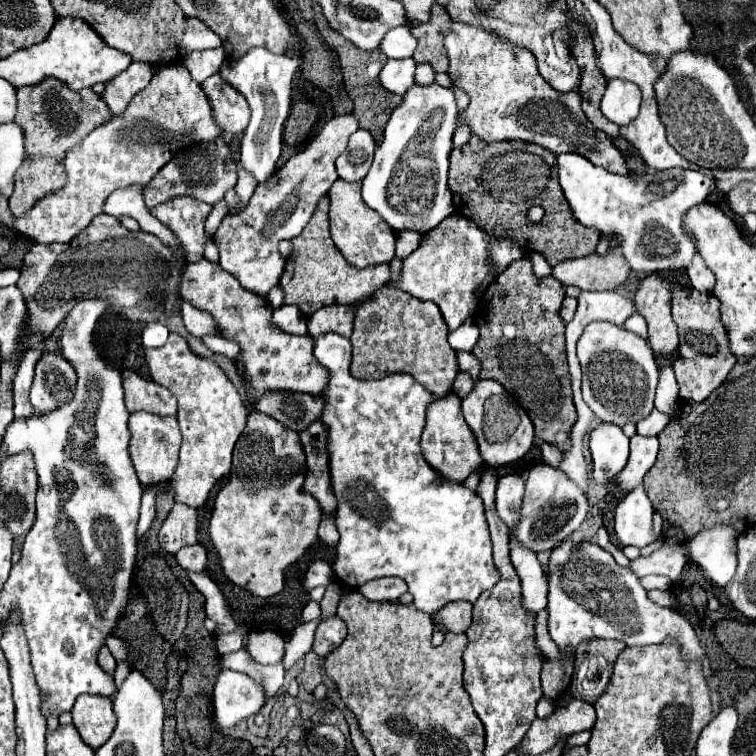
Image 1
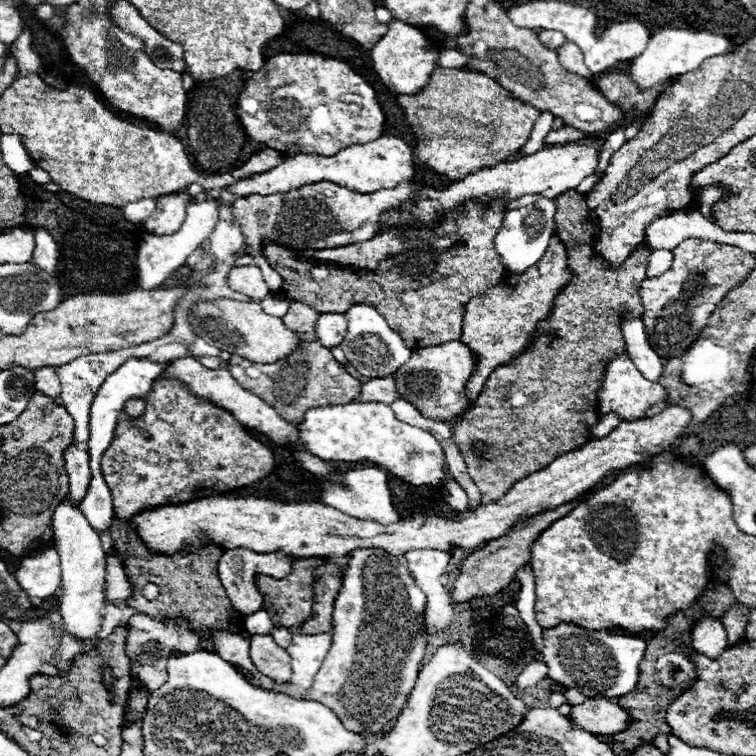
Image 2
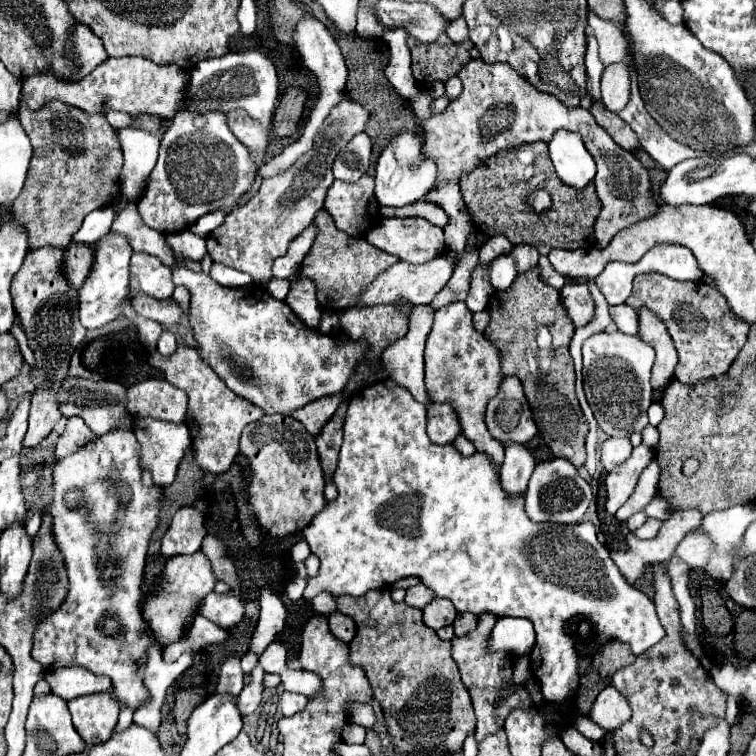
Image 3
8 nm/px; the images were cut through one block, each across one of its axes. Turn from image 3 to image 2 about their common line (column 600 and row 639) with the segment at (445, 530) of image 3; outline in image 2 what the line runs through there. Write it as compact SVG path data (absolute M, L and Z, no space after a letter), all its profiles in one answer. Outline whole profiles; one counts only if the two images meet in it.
M560 624L558 628L544 630L544 652L542 658L548 666L548 676L566 688L578 688L586 698L616 698L632 692L638 682L638 666L644 658L646 642L642 638L630 638L622 634L610 634L608 630L586 630L574 624Z

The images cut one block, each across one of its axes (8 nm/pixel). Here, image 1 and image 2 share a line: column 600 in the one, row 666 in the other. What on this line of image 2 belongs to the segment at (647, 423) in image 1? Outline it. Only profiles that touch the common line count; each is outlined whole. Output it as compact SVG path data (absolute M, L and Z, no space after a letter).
M376 548L350 552L346 572L342 576L342 588L332 612L332 648L326 654L312 688L306 692L306 700L326 704L350 732L368 734L384 730L384 726L402 712L404 702L416 684L418 666L422 664L428 646L424 610L426 594L416 586L408 568L396 556Z

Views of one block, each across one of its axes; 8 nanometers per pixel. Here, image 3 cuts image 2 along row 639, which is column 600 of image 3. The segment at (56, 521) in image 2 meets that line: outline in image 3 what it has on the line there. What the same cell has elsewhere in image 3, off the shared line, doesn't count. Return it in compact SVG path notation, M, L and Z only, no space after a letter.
M624 62L610 64L602 72L600 80L602 102L610 112L620 112L630 96L630 72Z

